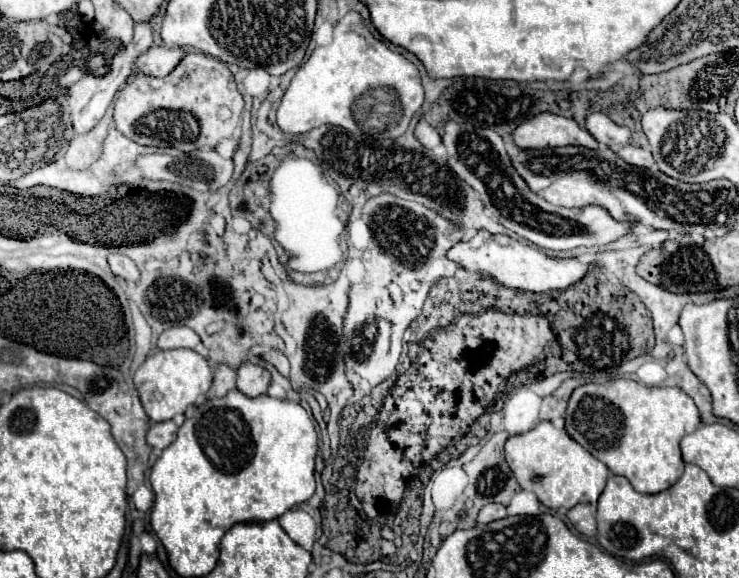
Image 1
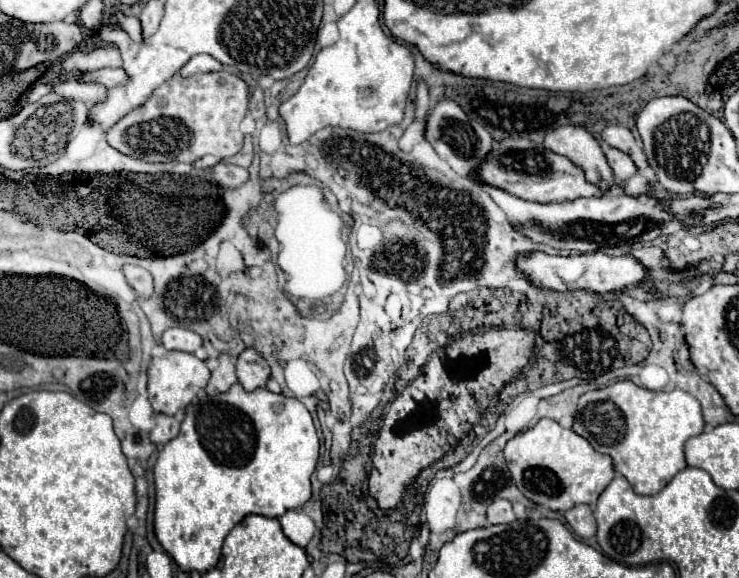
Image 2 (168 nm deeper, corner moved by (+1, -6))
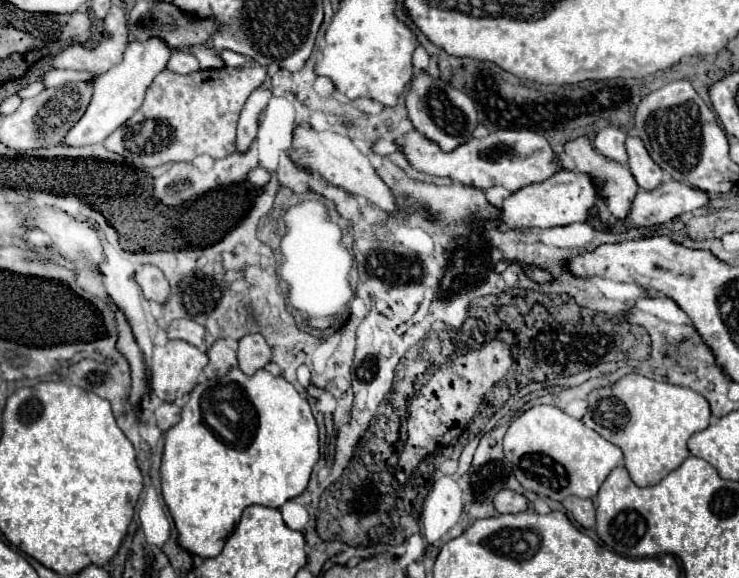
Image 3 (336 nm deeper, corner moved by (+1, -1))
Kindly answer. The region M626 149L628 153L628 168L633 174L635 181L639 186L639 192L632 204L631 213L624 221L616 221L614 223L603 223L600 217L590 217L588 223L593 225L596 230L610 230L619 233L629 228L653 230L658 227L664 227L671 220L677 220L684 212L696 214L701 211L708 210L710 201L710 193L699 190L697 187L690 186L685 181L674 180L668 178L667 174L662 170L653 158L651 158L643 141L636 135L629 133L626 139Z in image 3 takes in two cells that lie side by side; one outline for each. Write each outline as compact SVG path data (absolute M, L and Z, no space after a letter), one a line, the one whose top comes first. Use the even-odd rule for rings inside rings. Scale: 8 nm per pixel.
M629 133L626 139L626 149L628 168L641 190L649 192L664 184L668 178L667 174L654 162L639 137Z
M667 178L664 184L661 184L656 190L649 192L639 189L635 201L632 204L631 213L624 221L616 221L614 223L603 223L600 217L590 217L588 223L593 225L596 230L610 230L614 233L619 233L629 228L653 230L658 227L664 227L671 220L677 220L684 212L696 214L701 211L708 210L710 201L710 193L699 190L697 187L690 186L685 181L674 180Z

